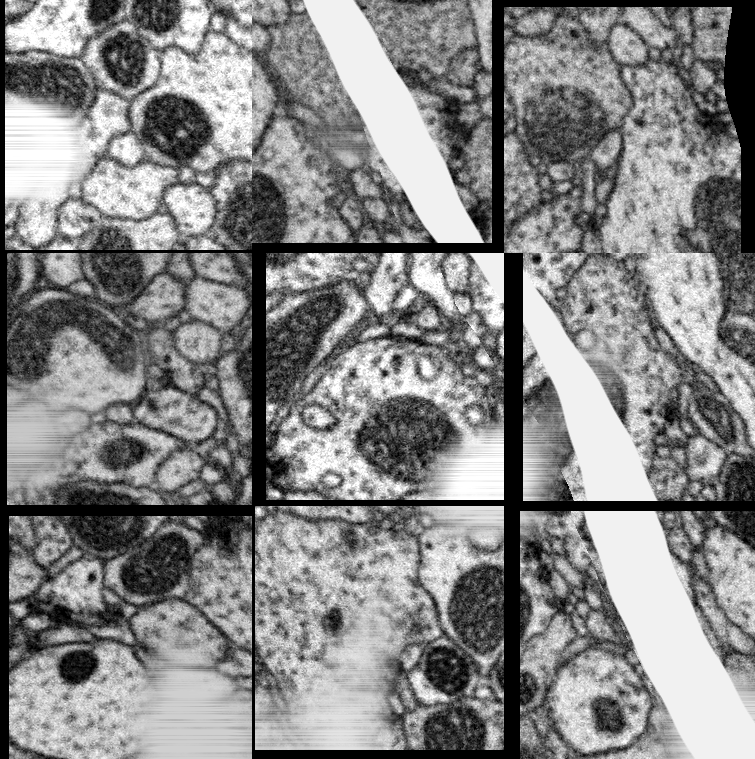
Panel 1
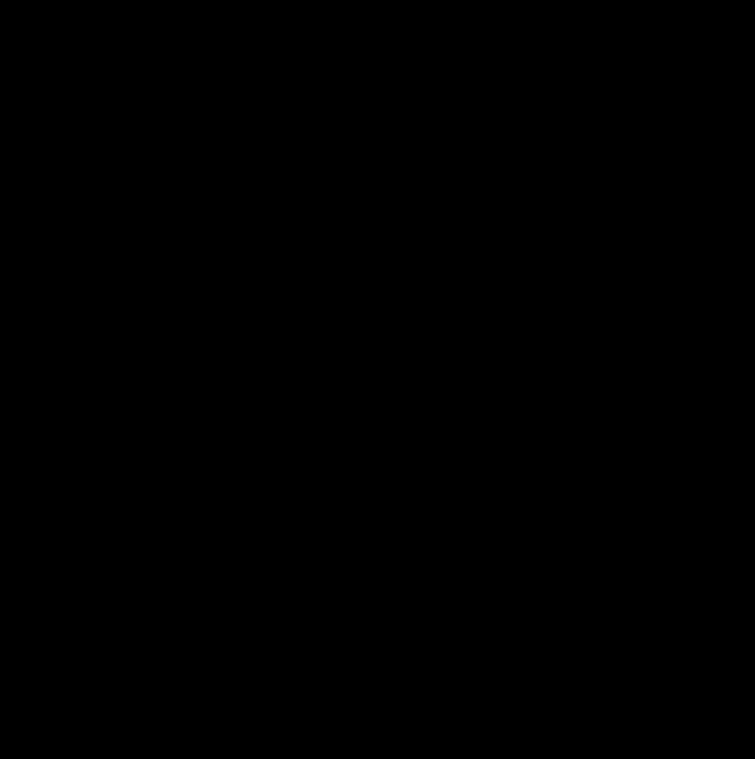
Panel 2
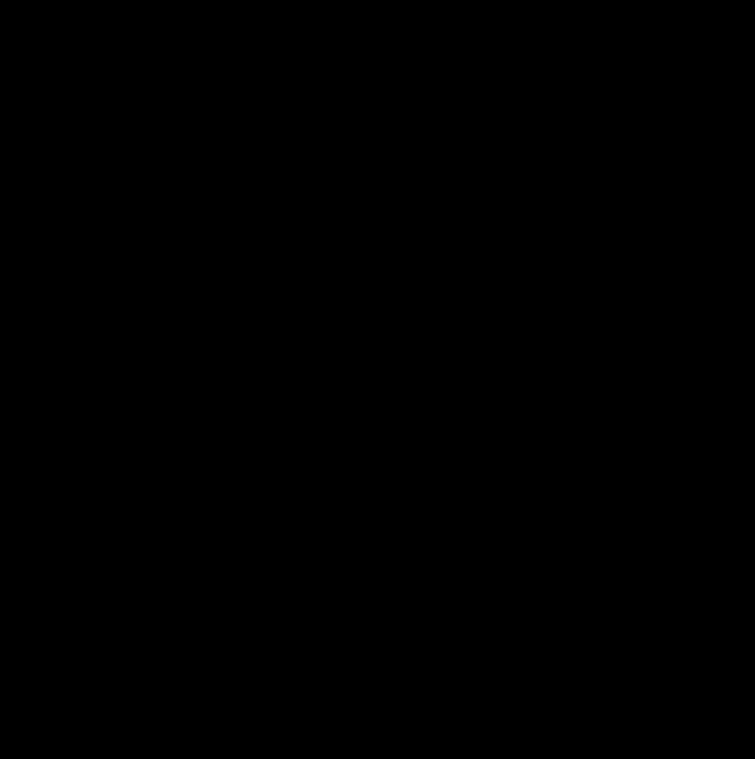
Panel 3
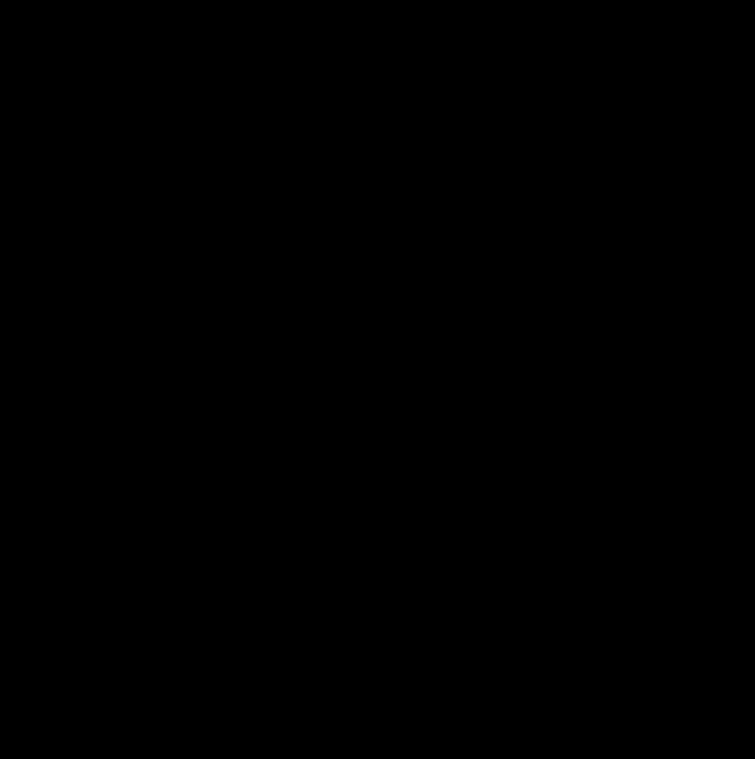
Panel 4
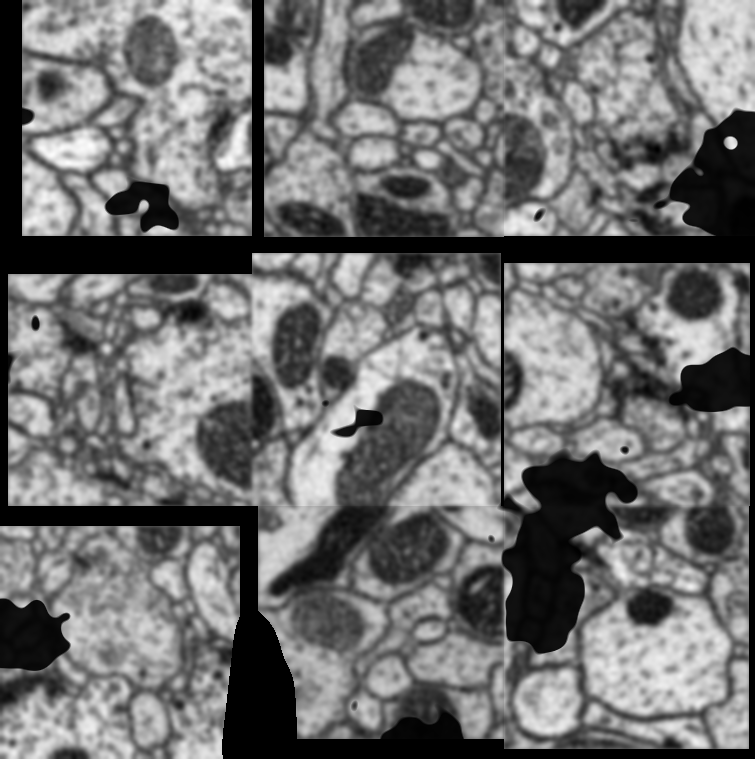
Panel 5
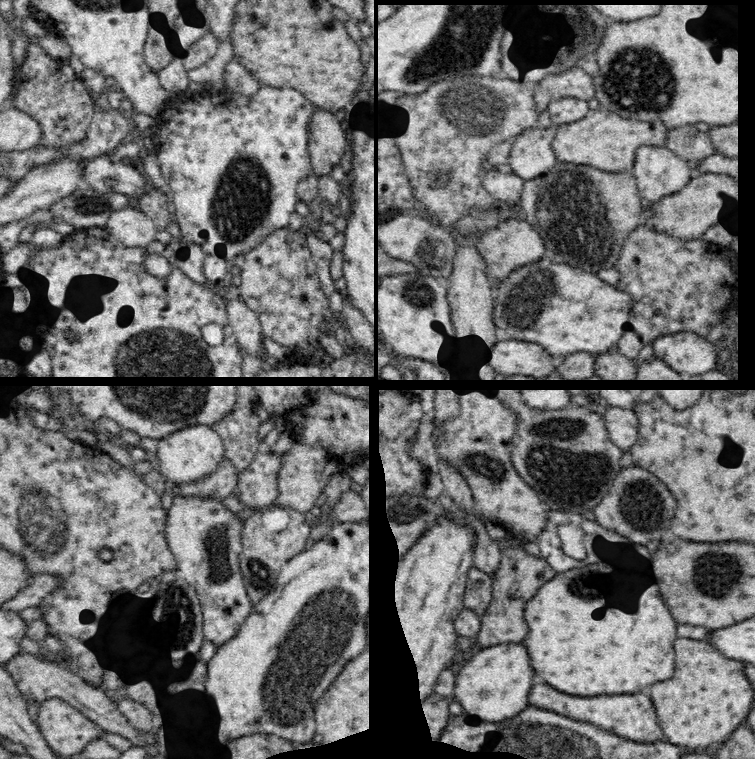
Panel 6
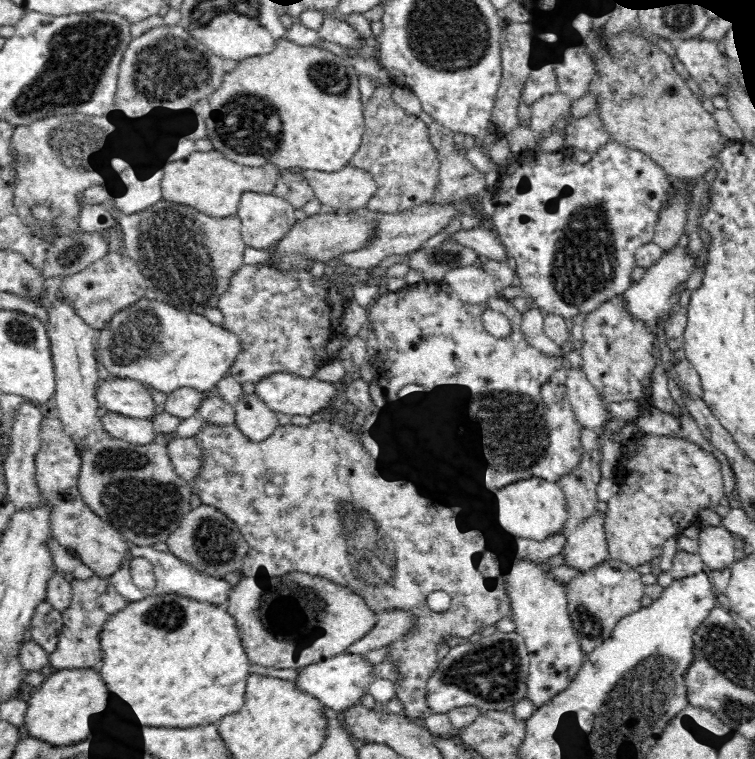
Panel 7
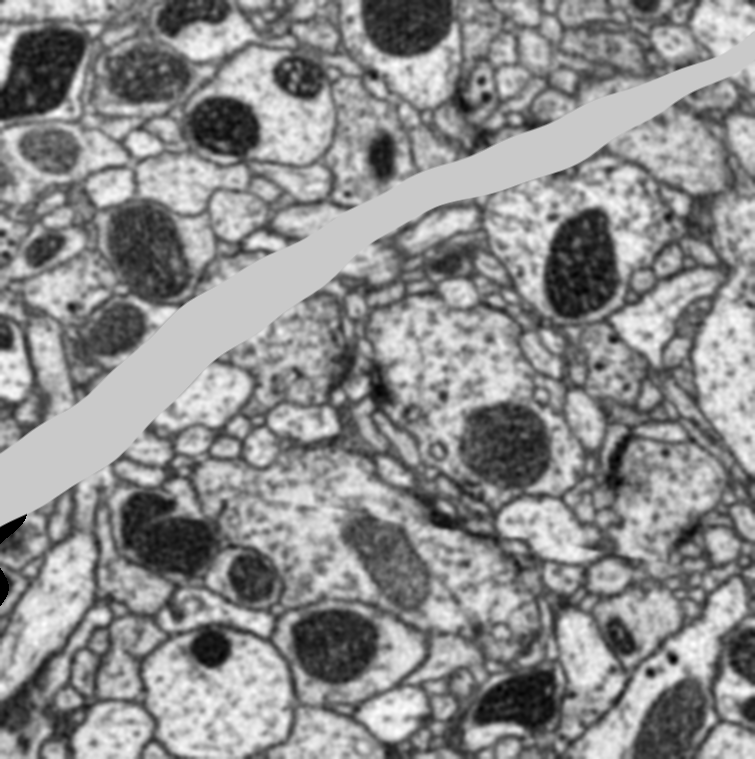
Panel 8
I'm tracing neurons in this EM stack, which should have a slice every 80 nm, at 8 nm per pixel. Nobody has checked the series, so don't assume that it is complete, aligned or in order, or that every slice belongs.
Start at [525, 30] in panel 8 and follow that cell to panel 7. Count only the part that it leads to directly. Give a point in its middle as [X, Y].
[575, 72]

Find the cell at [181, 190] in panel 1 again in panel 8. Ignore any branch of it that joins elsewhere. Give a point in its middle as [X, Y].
[236, 214]

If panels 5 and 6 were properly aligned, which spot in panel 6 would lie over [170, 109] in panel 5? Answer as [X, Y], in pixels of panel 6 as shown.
[69, 588]

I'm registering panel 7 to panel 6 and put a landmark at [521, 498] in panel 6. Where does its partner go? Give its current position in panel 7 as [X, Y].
[92, 526]

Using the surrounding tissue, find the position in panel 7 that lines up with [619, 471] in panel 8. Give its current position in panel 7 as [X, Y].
[619, 465]

